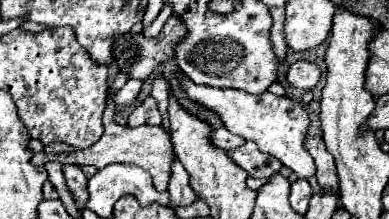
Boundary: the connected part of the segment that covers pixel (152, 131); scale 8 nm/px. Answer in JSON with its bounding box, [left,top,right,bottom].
[56,72,174,192]

